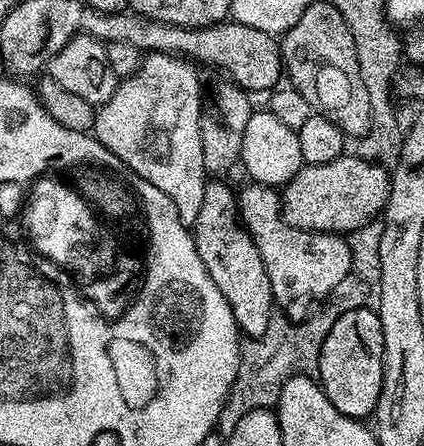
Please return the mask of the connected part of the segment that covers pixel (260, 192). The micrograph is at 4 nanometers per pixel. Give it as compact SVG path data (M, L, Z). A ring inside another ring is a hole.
M249 183L249 186L245 190L240 190L237 193L237 211L241 218L241 223L244 225L245 230L251 235L251 239L255 243L255 247L259 251L259 255L263 259L263 267L267 267L267 279L271 279L271 291L273 292L273 299L276 308L280 312L286 315L291 321L298 322L303 321L314 310L318 308L326 299L330 298L332 293L335 291L335 287L339 286L339 283L346 278L348 271L351 270L351 251L349 250L349 242L344 236L336 233L315 233L312 229L300 229L299 227L293 227L288 225L284 218L281 217L281 195L280 192L274 186L271 185L260 185L258 183Z

